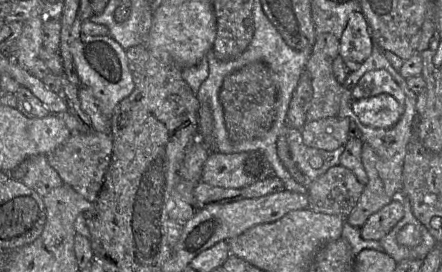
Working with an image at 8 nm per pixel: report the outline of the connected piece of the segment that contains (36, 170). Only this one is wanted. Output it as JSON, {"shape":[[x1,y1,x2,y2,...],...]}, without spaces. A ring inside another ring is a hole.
{"shape":[[35,155,23,162,26,162,26,173,20,181,39,196,44,197,50,190,64,184,55,169,49,165,46,155]]}

